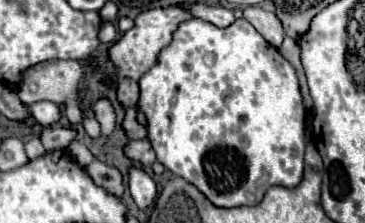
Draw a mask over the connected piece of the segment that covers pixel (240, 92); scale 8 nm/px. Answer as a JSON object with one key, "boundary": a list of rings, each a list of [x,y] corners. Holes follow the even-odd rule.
{"boundary":[[[200,18],[184,20],[172,34],[172,42],[158,54],[158,62],[138,84],[138,110],[148,120],[148,140],[156,152],[156,160],[174,176],[194,184],[214,206],[252,206],[258,204],[264,192],[274,184],[284,188],[300,184],[306,148],[306,110],[298,76],[278,48],[268,44],[248,20],[238,18],[226,28],[218,28]],[[264,174],[268,174],[268,180],[258,184]],[[248,194],[252,194],[254,200],[250,200]]]}

